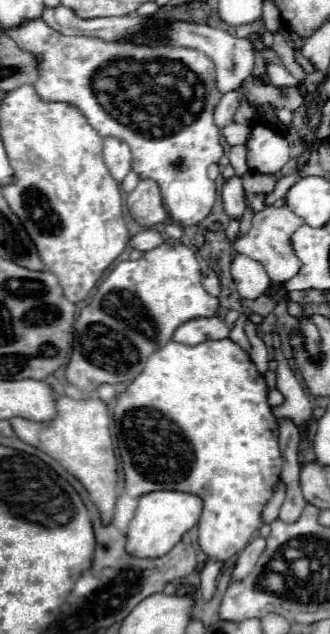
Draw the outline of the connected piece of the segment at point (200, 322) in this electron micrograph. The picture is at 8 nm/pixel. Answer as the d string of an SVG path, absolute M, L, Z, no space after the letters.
M204 317L204 319L192 319L180 325L174 333L174 341L184 345L198 345L208 339L226 339L230 329L220 317Z

